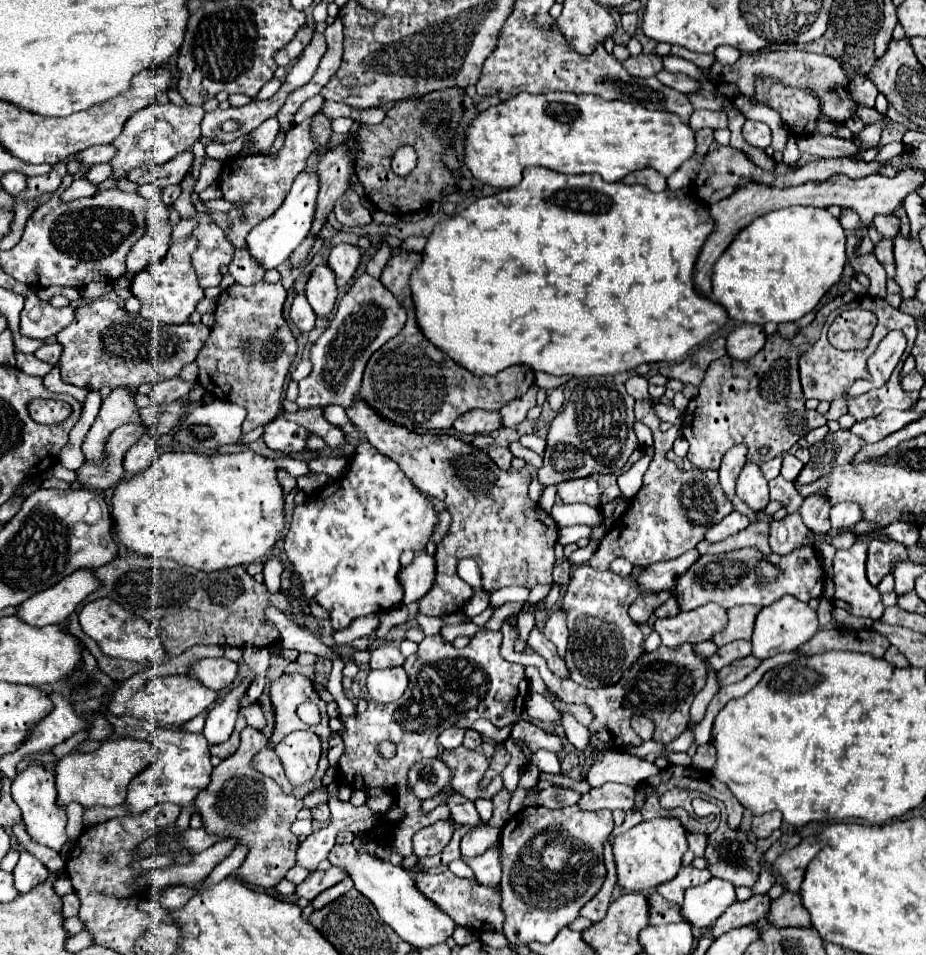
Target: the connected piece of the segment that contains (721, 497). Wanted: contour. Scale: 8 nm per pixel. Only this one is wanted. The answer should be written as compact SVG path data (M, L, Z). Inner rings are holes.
M636 400L636 420L646 424L653 432L654 460L644 474L644 484L640 492L630 500L624 514L618 522L612 524L608 534L602 540L602 546L590 560L590 566L596 570L608 570L608 564L616 556L624 556L634 566L646 568L648 564L676 558L704 540L704 532L728 516L734 506L724 494L718 482L716 470L680 470L674 462L666 460L665 454L672 449L674 441L681 436L679 426L670 430L659 430L660 418L654 414L650 400Z

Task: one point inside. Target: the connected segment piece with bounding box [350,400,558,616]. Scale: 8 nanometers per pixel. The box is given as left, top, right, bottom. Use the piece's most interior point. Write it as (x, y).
(512, 539)

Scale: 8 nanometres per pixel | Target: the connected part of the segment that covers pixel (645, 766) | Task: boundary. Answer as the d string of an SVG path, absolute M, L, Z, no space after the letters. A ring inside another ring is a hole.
M606 750L602 754L594 752L594 764L586 776L592 786L600 786L604 782L620 782L628 786L636 786L650 776L658 776L660 768L656 764L646 762L644 758L630 756L618 750Z

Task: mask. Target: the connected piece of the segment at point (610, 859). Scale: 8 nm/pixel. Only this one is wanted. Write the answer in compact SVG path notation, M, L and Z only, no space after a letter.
M609 840L604 843L603 855L607 868L606 882L602 884L600 892L580 910L580 916L588 918L592 922L600 922L606 916L606 910L608 910L608 904L610 904L610 896L612 896L612 888L617 883L616 865Z

